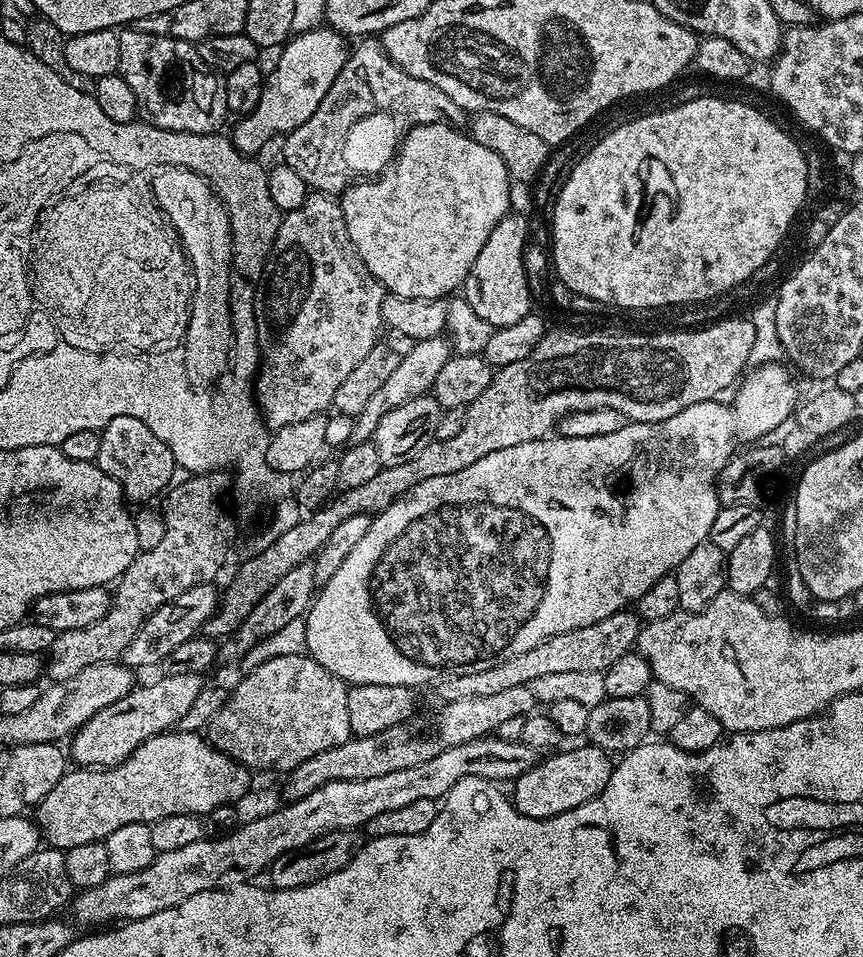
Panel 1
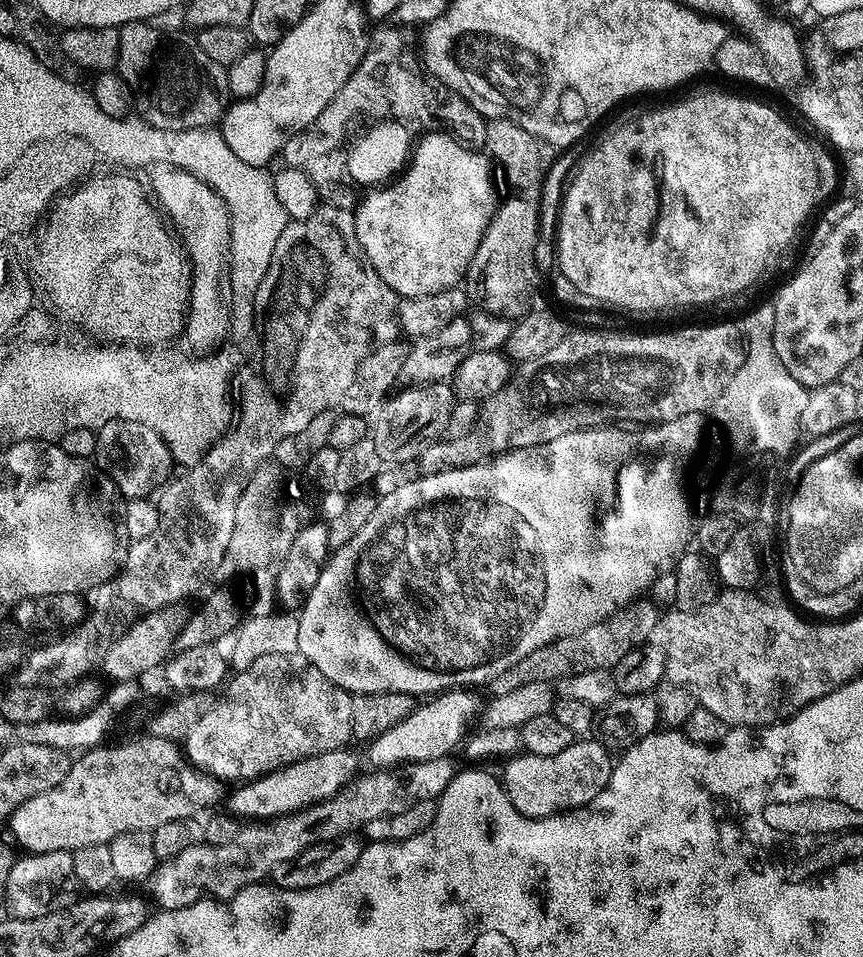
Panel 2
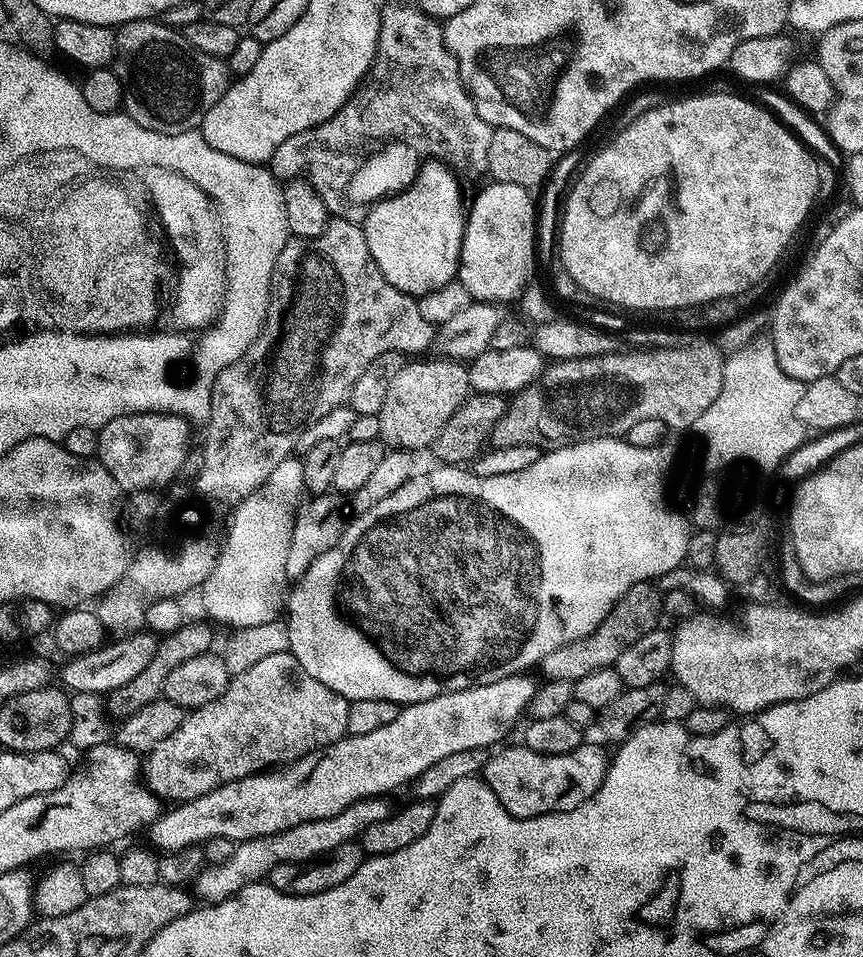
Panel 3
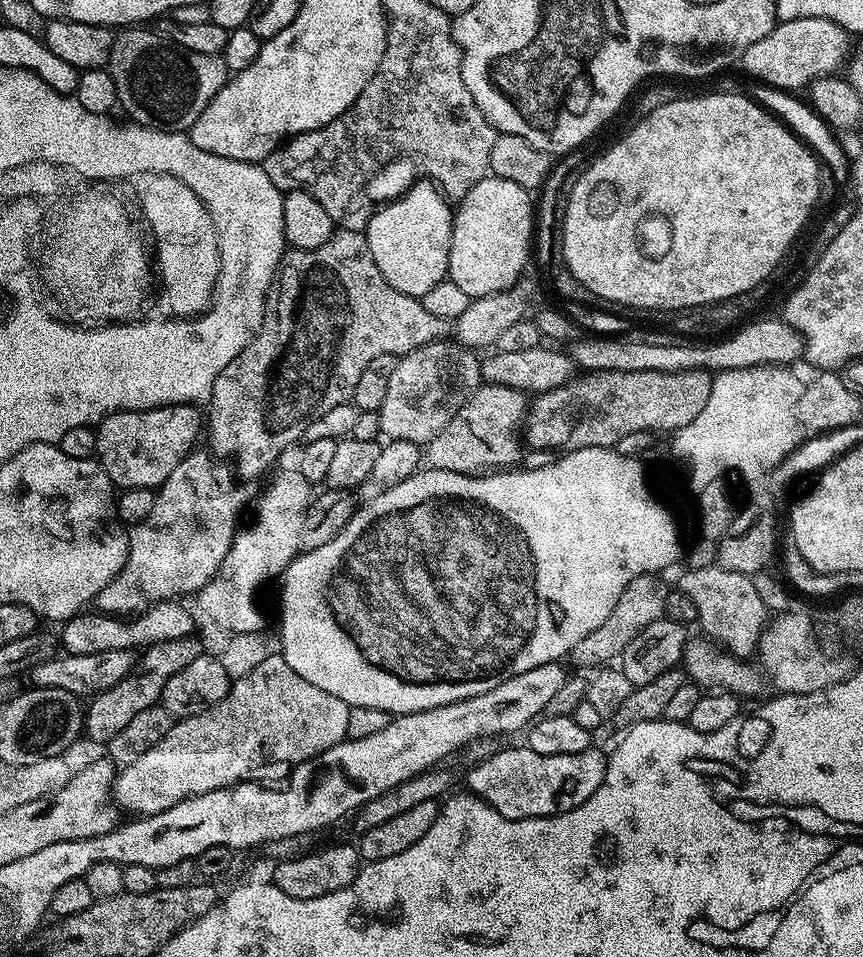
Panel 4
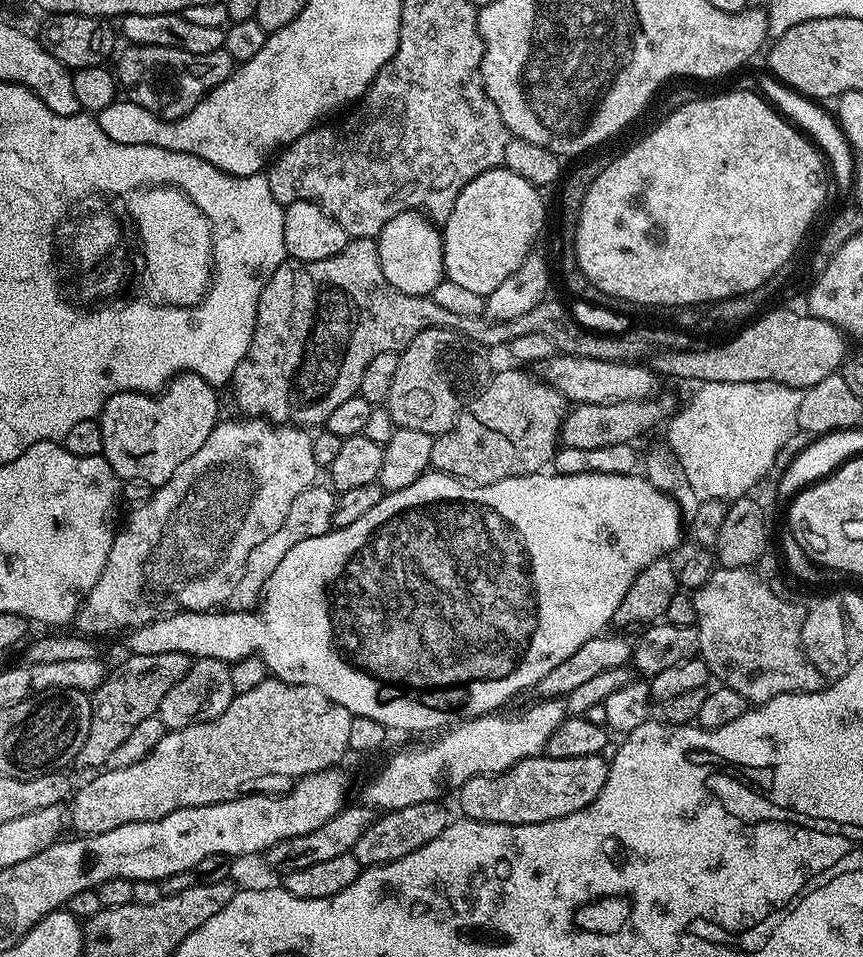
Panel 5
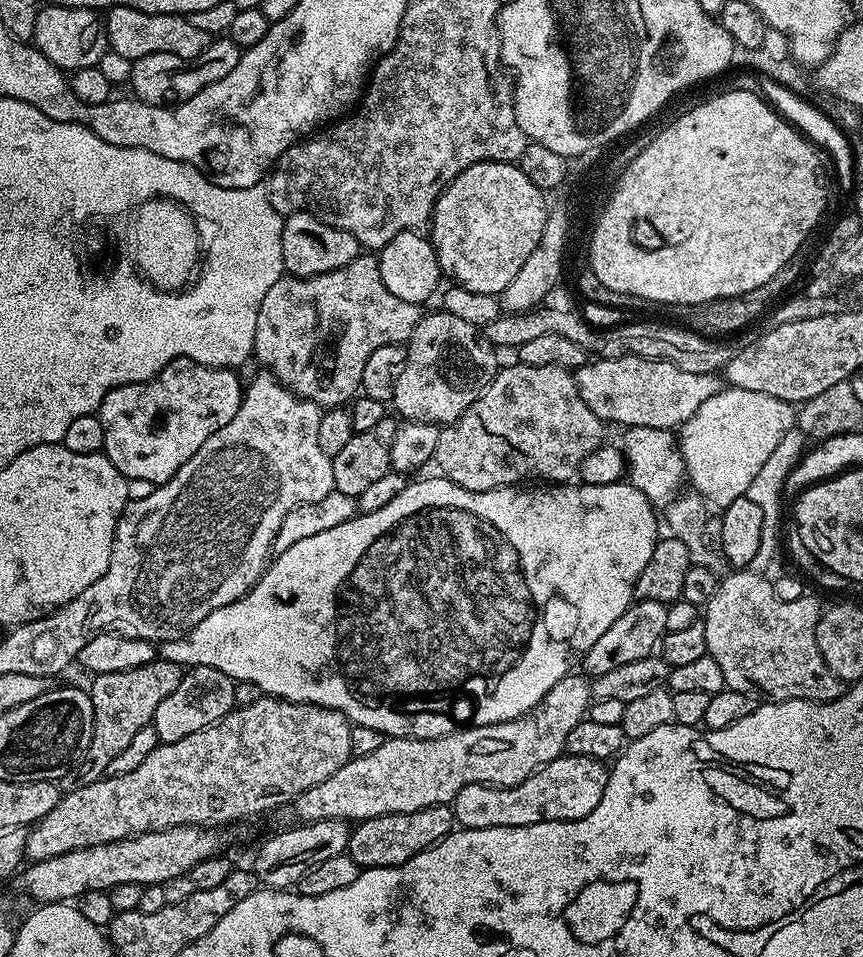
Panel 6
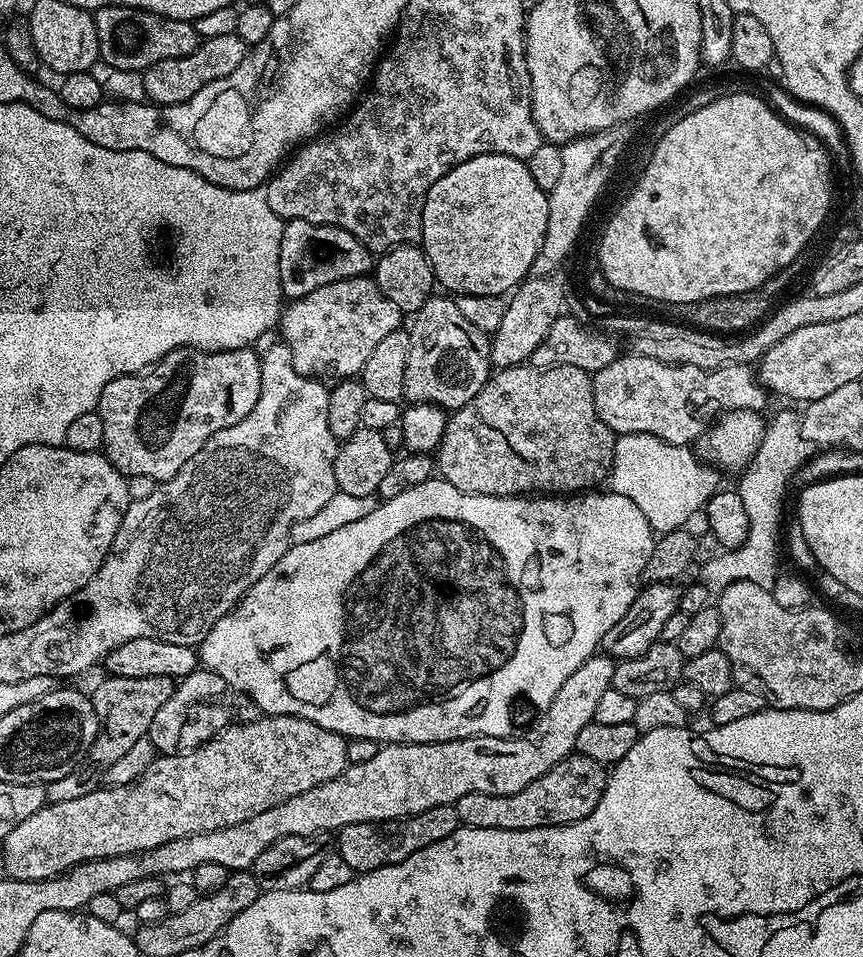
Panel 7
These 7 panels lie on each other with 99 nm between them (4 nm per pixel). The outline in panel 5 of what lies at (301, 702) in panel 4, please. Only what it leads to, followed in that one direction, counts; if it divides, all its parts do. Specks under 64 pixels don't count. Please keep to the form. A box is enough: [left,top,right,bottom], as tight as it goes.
[70,678,353,836]

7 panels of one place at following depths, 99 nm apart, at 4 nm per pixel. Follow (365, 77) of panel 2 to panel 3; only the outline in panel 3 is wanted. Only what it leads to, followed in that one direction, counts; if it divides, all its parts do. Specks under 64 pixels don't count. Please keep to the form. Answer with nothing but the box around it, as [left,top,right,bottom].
[270,3,494,214]

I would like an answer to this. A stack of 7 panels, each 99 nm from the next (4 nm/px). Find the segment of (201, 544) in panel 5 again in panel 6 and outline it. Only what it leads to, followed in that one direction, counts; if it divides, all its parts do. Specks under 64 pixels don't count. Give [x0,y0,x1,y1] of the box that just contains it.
[64,370,334,655]

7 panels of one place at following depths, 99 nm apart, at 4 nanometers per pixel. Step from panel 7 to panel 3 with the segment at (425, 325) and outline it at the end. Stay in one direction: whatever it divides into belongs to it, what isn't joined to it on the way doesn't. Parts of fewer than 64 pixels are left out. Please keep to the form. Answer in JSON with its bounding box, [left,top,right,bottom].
[380,358,470,452]

